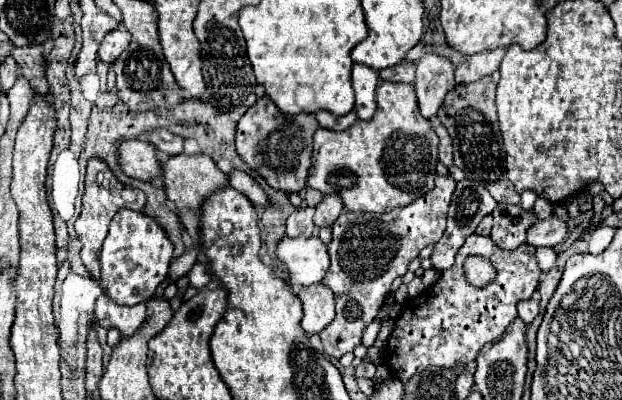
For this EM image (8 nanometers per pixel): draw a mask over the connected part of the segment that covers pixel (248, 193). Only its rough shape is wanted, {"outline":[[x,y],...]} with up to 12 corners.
{"outline":[[232,168],[228,182],[252,204],[268,204],[268,196],[246,172]]}

